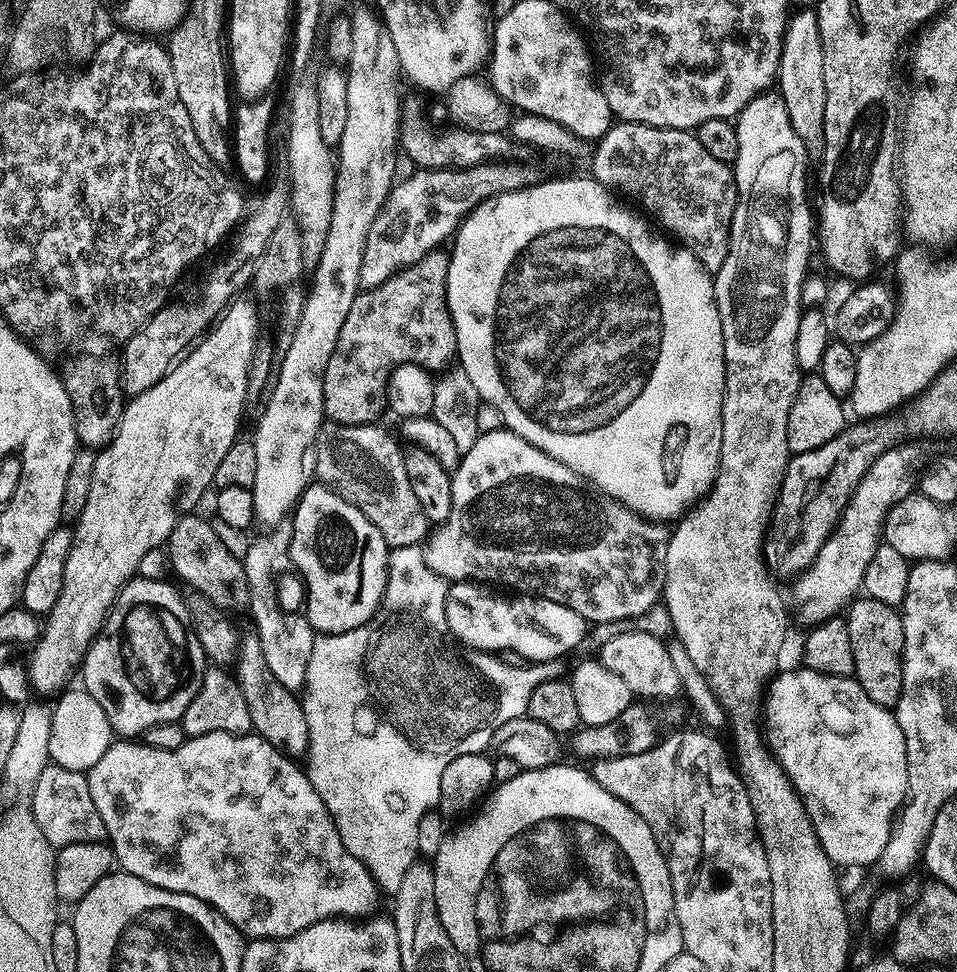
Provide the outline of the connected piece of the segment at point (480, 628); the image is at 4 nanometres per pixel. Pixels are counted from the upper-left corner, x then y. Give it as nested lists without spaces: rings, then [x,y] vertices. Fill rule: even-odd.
[[[456,582],[449,587],[446,602],[446,622],[448,623],[448,631],[461,644],[466,644],[469,648],[477,648],[480,652],[493,654],[517,652],[524,659],[521,661],[524,662],[556,660],[559,656],[574,651],[583,642],[584,635],[590,631],[588,621],[582,618],[582,614],[570,610],[570,606],[550,602],[545,596],[535,594],[505,594],[503,591],[493,590],[480,582]]]

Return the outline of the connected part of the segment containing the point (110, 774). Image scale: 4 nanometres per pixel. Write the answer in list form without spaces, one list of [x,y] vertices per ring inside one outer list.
[[[225,732],[202,734],[185,739],[177,749],[166,750],[150,748],[145,744],[134,745],[131,739],[120,738],[113,742],[94,762],[94,766],[86,773],[90,786],[90,798],[94,798],[94,806],[98,806],[98,814],[102,814],[107,843],[110,845],[115,863],[134,878],[142,878],[142,882],[150,882],[150,886],[158,886],[162,890],[174,890],[178,894],[190,894],[202,902],[206,902],[215,912],[220,912],[245,937],[258,940],[285,940],[287,936],[298,934],[312,924],[323,920],[344,918],[371,917],[376,908],[376,899],[382,896],[376,886],[376,879],[342,846],[342,838],[332,821],[332,815],[326,810],[322,798],[314,790],[303,767],[300,768],[295,759],[285,756],[270,742],[261,736],[249,734],[235,736]]]

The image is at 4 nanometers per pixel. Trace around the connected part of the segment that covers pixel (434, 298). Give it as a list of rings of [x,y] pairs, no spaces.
[[[444,250],[426,254],[426,258],[394,274],[382,286],[362,290],[356,295],[350,314],[346,314],[346,322],[342,322],[334,354],[330,354],[324,375],[324,415],[333,425],[350,428],[376,424],[379,416],[386,412],[390,374],[400,364],[417,364],[436,374],[457,359],[456,335],[446,298],[448,257],[449,253]]]

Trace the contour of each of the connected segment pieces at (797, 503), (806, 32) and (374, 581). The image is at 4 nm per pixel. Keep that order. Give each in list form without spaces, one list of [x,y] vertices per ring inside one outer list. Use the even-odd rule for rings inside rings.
[[[849,423],[844,431],[838,433],[833,440],[826,442],[826,446],[818,446],[818,450],[809,452],[797,452],[789,459],[776,505],[772,507],[772,518],[768,531],[764,533],[764,551],[762,553],[765,567],[777,581],[795,581],[813,567],[815,560],[820,558],[823,544],[841,523],[848,503],[851,502],[863,476],[870,470],[871,464],[893,443],[891,430],[886,426],[878,425],[881,423],[852,423]]]
[[[804,8],[789,15],[784,27],[776,78],[778,95],[782,102],[786,102],[786,112],[790,114],[794,130],[798,138],[802,138],[809,157],[823,157],[826,77],[822,74],[822,34],[818,30],[818,18],[813,9]]]
[[[319,482],[309,484],[300,496],[290,516],[292,541],[288,544],[288,555],[292,557],[292,568],[300,571],[308,587],[308,609],[306,615],[317,633],[333,636],[346,630],[362,626],[376,612],[386,590],[388,581],[388,543],[378,534],[378,526],[362,514],[350,502],[342,499],[333,488]]]

